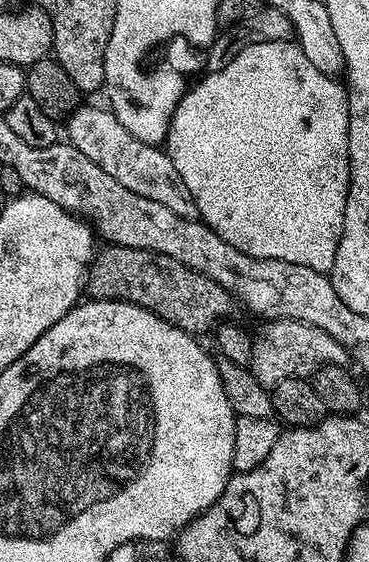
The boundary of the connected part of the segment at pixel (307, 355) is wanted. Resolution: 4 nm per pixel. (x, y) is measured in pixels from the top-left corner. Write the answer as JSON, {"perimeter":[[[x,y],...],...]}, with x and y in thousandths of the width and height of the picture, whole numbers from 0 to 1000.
{"perimeter":[[[748,566],[710,575],[702,589],[688,589],[683,609],[683,641],[675,653],[688,673],[707,685],[743,690],[762,676],[786,673],[840,674],[856,658],[875,651],[954,649],[946,626],[892,591],[870,591],[870,584],[808,573],[791,566]]]}

